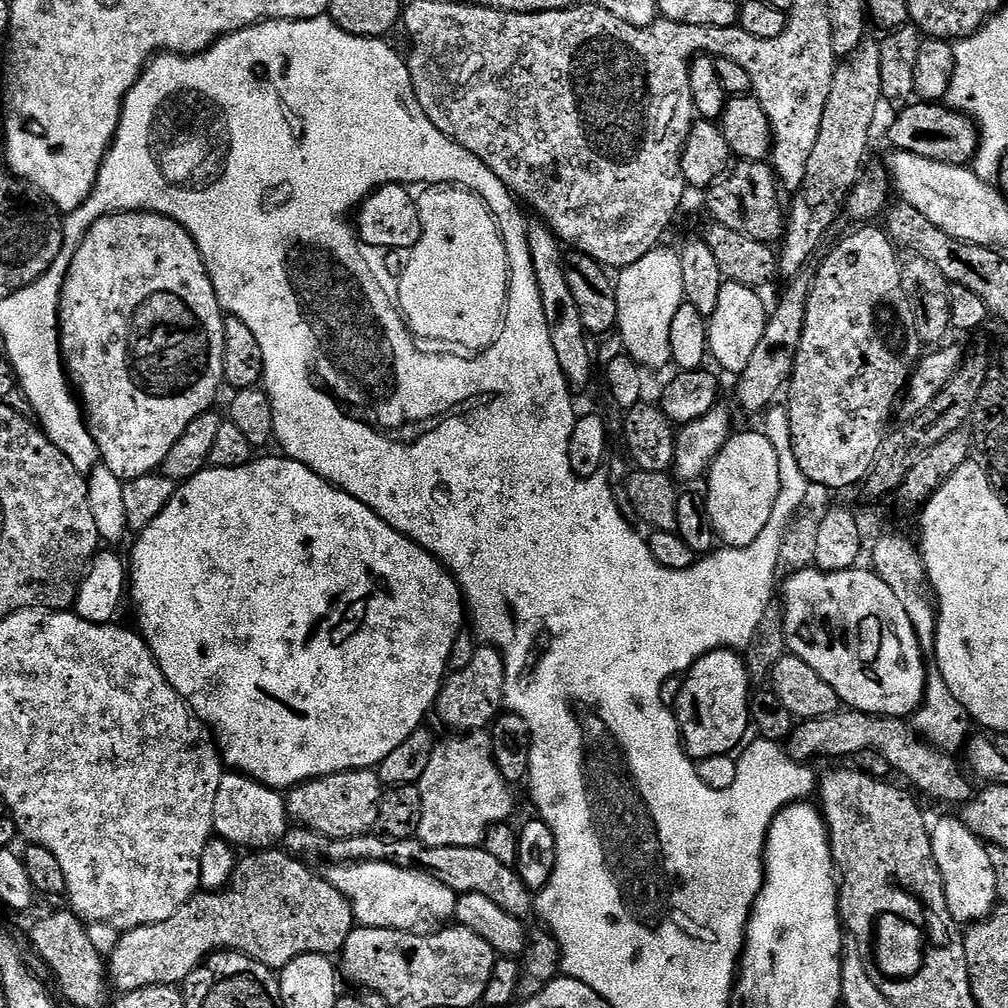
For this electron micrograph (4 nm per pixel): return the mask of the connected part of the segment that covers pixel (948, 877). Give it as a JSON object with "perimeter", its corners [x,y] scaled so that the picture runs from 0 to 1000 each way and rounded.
{"perimeter":[[[940,810],[938,813],[933,813],[930,817],[924,818],[925,842],[927,843],[927,855],[937,872],[937,882],[938,883],[938,899],[942,907],[947,911],[949,917],[953,919],[963,919],[971,914],[980,912],[984,908],[990,897],[988,884],[990,883],[990,871],[986,863],[986,855],[982,855],[982,847],[975,833],[966,828],[963,823],[956,818],[955,813]]]}

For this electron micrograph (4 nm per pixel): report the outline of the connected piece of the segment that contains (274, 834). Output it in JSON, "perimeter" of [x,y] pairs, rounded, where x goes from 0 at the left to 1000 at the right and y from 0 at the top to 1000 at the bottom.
{"perimeter":[[[224,766],[217,776],[216,785],[212,794],[211,824],[217,832],[226,834],[231,840],[240,839],[242,843],[267,844],[273,842],[285,829],[288,820],[288,811],[283,791],[273,783],[256,777],[250,771],[241,767]]]}

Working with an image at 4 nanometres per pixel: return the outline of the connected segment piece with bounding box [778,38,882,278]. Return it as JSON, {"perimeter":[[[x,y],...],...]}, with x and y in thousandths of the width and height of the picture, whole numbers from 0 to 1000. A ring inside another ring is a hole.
{"perimeter":[[[859,38],[851,46],[851,50],[834,59],[829,64],[829,72],[823,81],[823,97],[819,97],[819,113],[815,113],[815,129],[812,129],[812,141],[808,141],[808,149],[804,149],[804,161],[800,161],[800,177],[796,185],[789,188],[786,198],[786,210],[781,211],[780,227],[776,241],[772,246],[772,270],[775,275],[787,276],[795,273],[798,266],[806,258],[806,253],[813,246],[813,241],[821,234],[821,229],[829,222],[833,210],[838,209],[841,194],[858,170],[857,154],[861,151],[861,138],[865,135],[865,122],[869,119],[869,110],[875,104],[875,69],[871,65],[872,43]]]}

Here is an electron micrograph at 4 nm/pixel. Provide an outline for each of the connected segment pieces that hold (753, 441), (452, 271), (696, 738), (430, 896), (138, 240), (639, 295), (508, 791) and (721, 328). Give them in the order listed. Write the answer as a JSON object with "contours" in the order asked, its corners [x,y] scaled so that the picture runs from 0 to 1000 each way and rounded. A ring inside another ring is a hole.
{"contours":[[[[757,428],[733,429],[722,434],[720,442],[716,442],[700,469],[704,518],[713,539],[724,544],[744,542],[744,538],[748,538],[748,534],[760,526],[764,506],[768,506],[768,498],[774,489],[772,446],[764,442],[764,437]]],[[[425,185],[416,191],[417,206],[421,206],[421,242],[417,242],[417,250],[413,250],[413,258],[409,258],[409,266],[405,266],[405,274],[401,274],[401,311],[408,317],[409,324],[418,329],[419,335],[449,337],[456,341],[463,340],[466,348],[485,345],[496,333],[500,319],[500,308],[504,305],[504,253],[500,237],[496,231],[496,223],[488,214],[477,194],[455,185]]],[[[725,643],[702,647],[688,656],[678,675],[669,705],[679,745],[690,756],[729,747],[739,737],[738,729],[744,726],[744,672],[737,650]]],[[[379,853],[329,857],[326,862],[323,871],[349,896],[349,907],[356,920],[417,925],[443,918],[451,910],[453,886],[426,865],[396,861]]],[[[115,210],[112,214],[101,215],[93,220],[93,224],[89,224],[89,228],[81,236],[81,244],[77,244],[69,260],[69,268],[65,272],[65,280],[60,293],[60,352],[70,384],[77,390],[77,396],[85,410],[87,427],[97,442],[102,463],[107,464],[109,470],[124,478],[152,471],[162,461],[165,450],[173,446],[173,438],[181,435],[185,423],[188,423],[192,415],[213,402],[210,400],[214,397],[214,388],[222,381],[223,316],[194,238],[180,222],[173,220],[168,214],[159,214],[156,210]]],[[[651,245],[640,255],[616,267],[609,280],[610,296],[613,297],[611,329],[615,331],[620,350],[643,367],[666,362],[665,324],[671,310],[680,301],[674,249],[659,245]]],[[[477,724],[475,726],[465,726],[463,728],[448,728],[445,729],[445,734],[438,733],[432,739],[430,750],[427,752],[423,766],[419,768],[415,781],[417,783],[417,791],[419,792],[419,815],[417,816],[417,823],[415,832],[422,839],[466,839],[467,841],[477,840],[482,831],[485,821],[491,817],[499,817],[507,814],[509,812],[508,805],[512,802],[512,790],[510,787],[509,779],[504,778],[494,764],[494,760],[490,756],[490,748],[488,747],[488,731],[483,725]]],[[[727,278],[714,285],[712,304],[708,304],[708,312],[701,314],[702,349],[705,356],[710,356],[720,368],[733,371],[740,367],[740,359],[748,351],[752,339],[756,339],[756,331],[762,322],[763,307],[758,307],[758,298],[749,286],[741,286]]]]}

